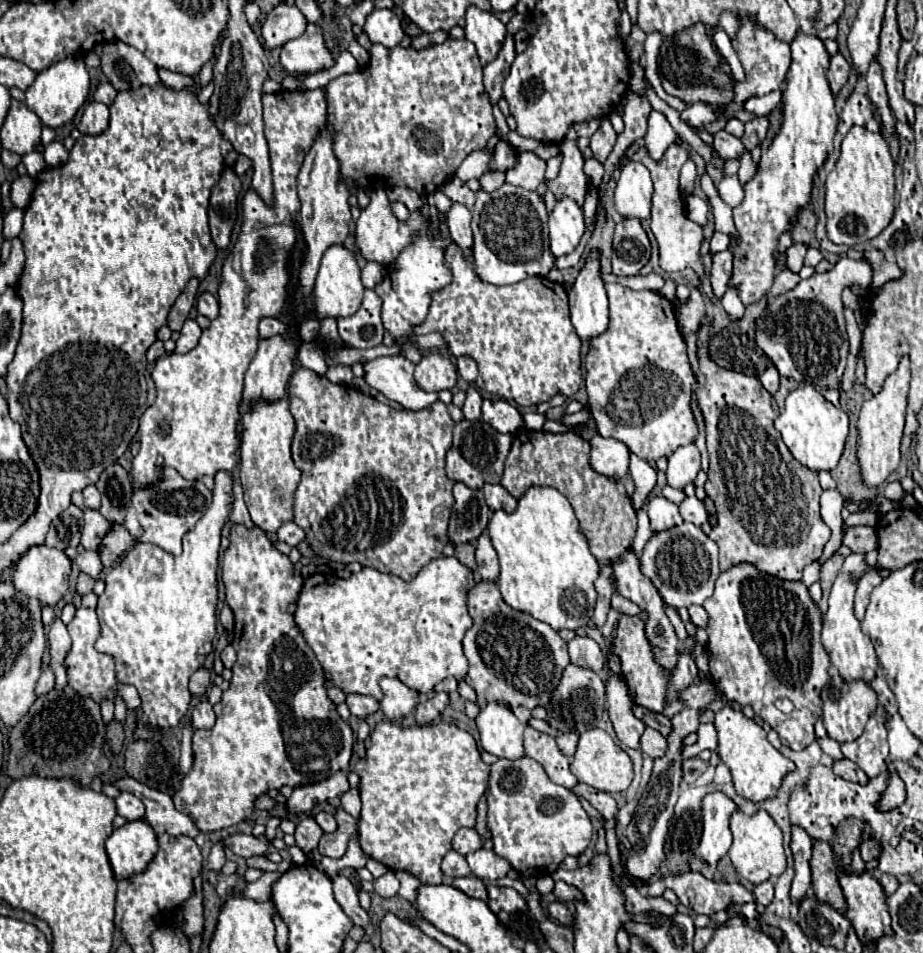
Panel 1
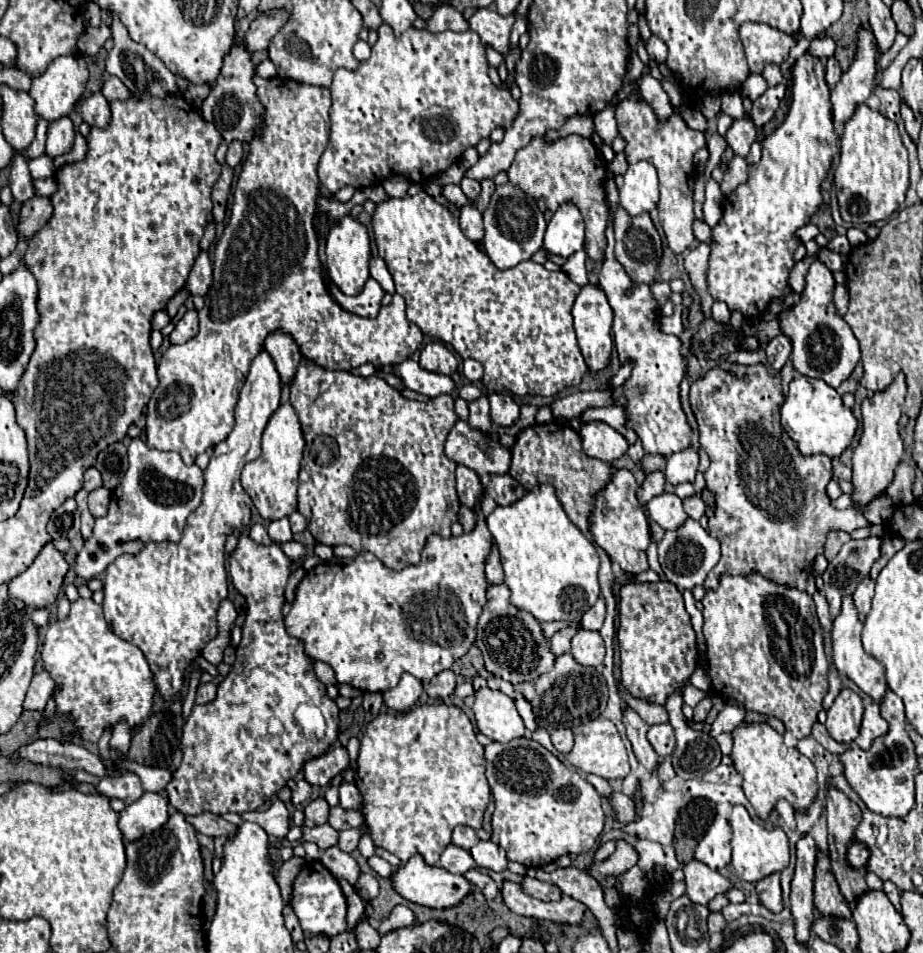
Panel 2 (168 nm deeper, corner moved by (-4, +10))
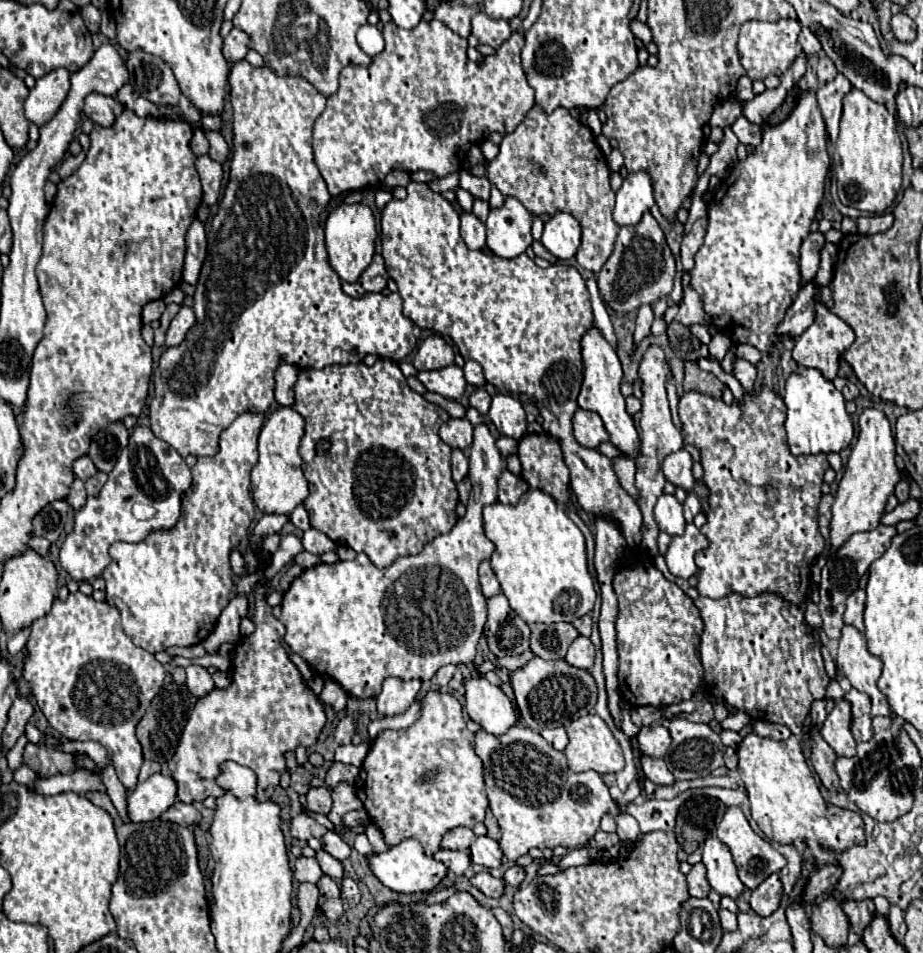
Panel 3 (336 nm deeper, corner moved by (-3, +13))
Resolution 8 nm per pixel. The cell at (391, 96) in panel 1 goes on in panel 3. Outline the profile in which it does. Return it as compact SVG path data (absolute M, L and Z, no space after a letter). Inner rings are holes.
M437 19L421 21L409 31L387 23L383 37L385 49L373 57L369 67L349 65L341 71L339 91L327 99L327 107L315 123L315 161L331 195L379 185L393 169L407 173L423 169L431 171L437 179L455 173L461 169L467 153L467 149L457 149L459 143L465 141L475 145L487 139L491 133L513 133L523 121L525 113L535 105L535 93L521 69L519 55L525 41L519 33L513 33L505 45L501 45L493 55L489 55L489 59L483 59L481 63L475 63L467 57L467 39L455 35Z

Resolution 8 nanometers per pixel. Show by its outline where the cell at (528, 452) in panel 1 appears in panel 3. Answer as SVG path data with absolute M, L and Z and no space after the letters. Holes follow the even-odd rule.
M547 433L541 435L525 435L519 441L519 459L523 465L523 479L537 489L543 489L545 493L549 493L555 501L563 503L565 507L571 507L569 503L569 469L563 461L563 453L561 453L561 445L557 439L553 439Z

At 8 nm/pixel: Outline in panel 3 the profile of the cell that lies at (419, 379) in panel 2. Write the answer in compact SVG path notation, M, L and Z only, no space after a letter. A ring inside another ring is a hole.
M449 365L437 371L421 371L417 377L427 387L427 391L439 393L447 399L459 399L465 393L465 385L467 385L463 377L463 369L457 365Z

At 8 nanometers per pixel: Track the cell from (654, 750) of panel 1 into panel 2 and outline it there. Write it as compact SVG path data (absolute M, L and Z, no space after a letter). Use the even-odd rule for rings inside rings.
M654 724L648 730L648 740L652 744L652 748L656 750L658 756L666 756L672 754L674 750L674 728L670 724Z

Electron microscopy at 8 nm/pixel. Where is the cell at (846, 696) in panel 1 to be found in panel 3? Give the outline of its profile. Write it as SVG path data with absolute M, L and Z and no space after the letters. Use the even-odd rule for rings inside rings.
M837 701L835 709L823 721L821 727L823 739L831 745L837 757L853 757L855 755L855 739L851 733L851 705L847 701Z

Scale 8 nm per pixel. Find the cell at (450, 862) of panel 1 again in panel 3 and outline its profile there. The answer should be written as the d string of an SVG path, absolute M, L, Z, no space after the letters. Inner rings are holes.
M437 851L433 857L445 863L445 867L455 875L465 875L471 867L471 859L467 851Z

